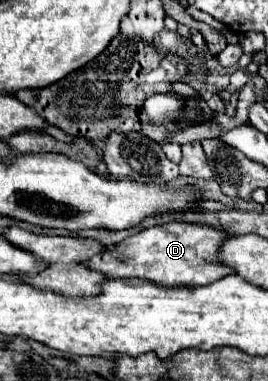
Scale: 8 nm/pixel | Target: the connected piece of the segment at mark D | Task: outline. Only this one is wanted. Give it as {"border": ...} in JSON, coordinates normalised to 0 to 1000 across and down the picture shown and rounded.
{"border":[[[649,580],[530,601],[522,612],[463,627],[433,648],[351,669],[313,696],[343,711],[396,722],[403,732],[522,727],[612,753],[739,753],[739,748],[776,748],[866,717],[858,701],[799,690],[806,659],[836,627],[843,617],[828,606],[806,606],[776,591],[709,591]]]}

